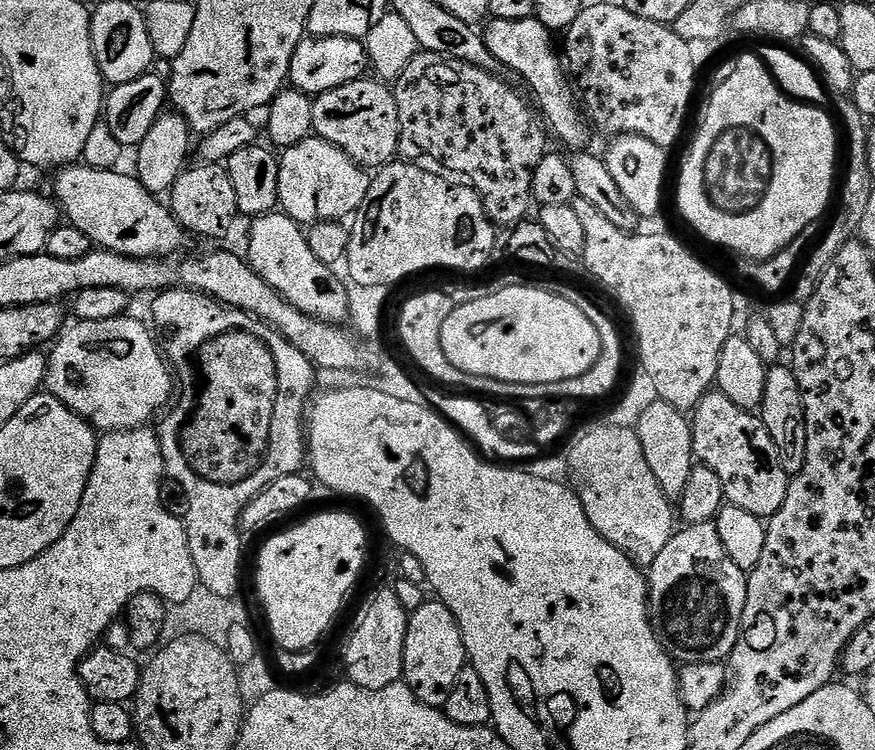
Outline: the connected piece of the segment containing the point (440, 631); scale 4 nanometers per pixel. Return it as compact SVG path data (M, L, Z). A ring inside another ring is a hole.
M435 598L425 599L424 604L418 606L418 610L410 613L408 618L403 683L407 684L408 689L426 706L443 709L444 704L450 698L450 694L458 682L458 674L462 674L465 666L466 653L464 643L462 642L462 634L454 614L440 600Z

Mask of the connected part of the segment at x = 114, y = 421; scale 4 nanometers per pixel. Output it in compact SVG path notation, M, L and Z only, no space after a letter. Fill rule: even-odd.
M125 314L106 318L102 322L81 320L73 323L73 328L65 327L51 345L52 352L47 353L47 391L101 433L125 432L127 428L145 427L156 411L159 413L169 407L174 396L174 373L160 351L153 329L145 324L135 320L132 314Z

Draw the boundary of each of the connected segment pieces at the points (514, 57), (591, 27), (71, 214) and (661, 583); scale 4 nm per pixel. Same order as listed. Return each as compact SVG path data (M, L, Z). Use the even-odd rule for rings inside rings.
M492 18L487 21L487 26L488 29L483 29L482 35L490 53L494 54L494 58L501 66L517 72L528 83L529 90L536 95L535 107L538 109L539 115L546 121L551 135L555 139L557 136L566 147L574 148L573 150L587 149L589 147L587 144L592 140L592 132L588 129L590 124L582 115L582 108L577 97L576 100L572 97L574 88L572 84L568 85L569 77L566 75L566 68L562 63L562 56L557 45L556 48L552 45L553 33L549 32L548 28L542 26L542 22L535 18L526 20Z
M589 3L584 8L582 14L580 14L565 31L564 38L566 38L564 48L562 44L564 60L569 73L574 78L575 76L578 78L578 82L576 81L577 87L582 87L582 92L584 94L584 100L582 96L582 102L587 115L591 118L591 121L594 124L596 122L602 125L603 128L610 133L610 136L645 136L647 140L654 142L659 148L665 150L671 149L671 144L674 143L675 140L684 132L684 119L688 116L688 107L692 104L692 91L696 88L696 56L692 53L693 45L678 35L675 27L667 24L659 24L658 22L650 22L650 18L638 18L638 14L630 14L630 10L626 10L619 3Z
M77 162L55 173L54 199L67 223L82 230L97 249L139 260L172 258L184 244L184 227L161 197L154 196L135 175L121 170L94 169Z
M715 521L696 523L675 531L670 542L648 566L648 618L660 645L677 665L721 663L731 657L740 637L742 610L746 610L748 576L728 558Z

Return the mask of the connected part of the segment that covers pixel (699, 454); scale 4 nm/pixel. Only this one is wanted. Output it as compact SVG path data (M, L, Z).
M713 390L706 393L702 402L698 402L698 406L691 413L690 421L695 459L718 474L725 501L734 506L742 506L742 510L750 510L750 514L755 516L772 517L786 502L790 477L782 466L778 446L774 446L774 438L770 438L770 430L766 430L759 415L742 406L734 406L734 402L730 402L730 398L723 396L719 390Z

